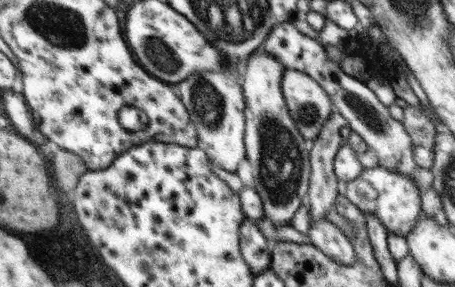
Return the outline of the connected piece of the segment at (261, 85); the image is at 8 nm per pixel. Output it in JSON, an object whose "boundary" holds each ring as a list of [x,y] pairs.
{"boundary":[[[266,51],[260,55],[252,55],[246,60],[246,70],[241,76],[241,87],[243,90],[245,109],[245,156],[249,159],[254,177],[254,188],[263,202],[263,216],[276,226],[285,226],[282,222],[291,222],[296,211],[301,207],[309,193],[309,174],[311,171],[309,161],[309,143],[298,132],[295,122],[290,116],[286,100],[281,89],[281,80],[286,70],[277,58]]]}

